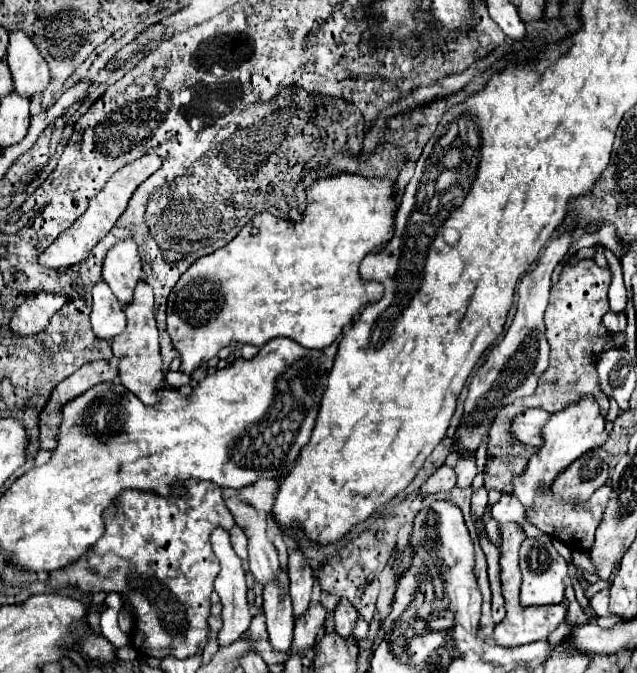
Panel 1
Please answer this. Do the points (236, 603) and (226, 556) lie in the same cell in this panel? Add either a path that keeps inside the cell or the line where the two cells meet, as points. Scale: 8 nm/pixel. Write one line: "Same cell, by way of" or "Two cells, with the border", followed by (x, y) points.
Same cell, by way of (239, 593)

